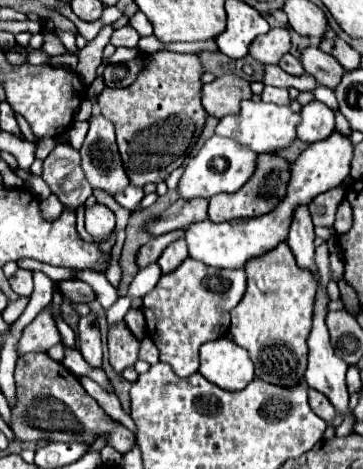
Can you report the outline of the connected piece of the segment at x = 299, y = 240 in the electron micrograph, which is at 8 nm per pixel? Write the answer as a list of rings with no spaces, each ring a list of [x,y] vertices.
[[[307,205],[297,207],[293,215],[293,223],[289,227],[289,237],[287,243],[297,259],[297,265],[303,269],[309,269],[317,277],[317,267],[315,267],[315,245],[313,245],[315,233],[313,233],[313,221]]]

